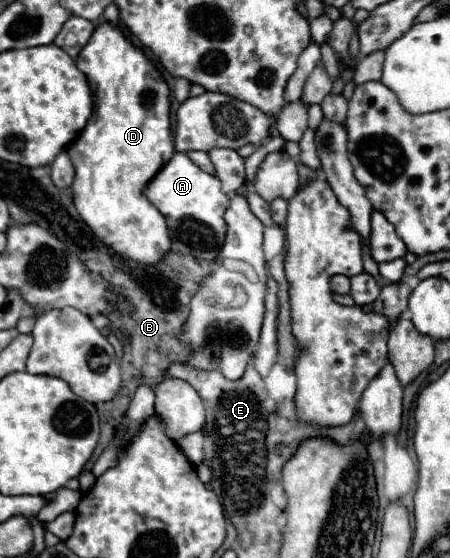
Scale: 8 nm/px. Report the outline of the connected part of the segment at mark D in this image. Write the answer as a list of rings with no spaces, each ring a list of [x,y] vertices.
[[[102,22],[88,44],[80,50],[76,66],[88,82],[92,82],[92,92],[96,100],[96,116],[92,115],[80,136],[66,148],[74,168],[76,178],[72,184],[74,204],[80,218],[90,226],[90,230],[108,246],[116,256],[128,256],[136,264],[156,264],[162,260],[172,246],[168,236],[168,226],[164,216],[148,202],[144,188],[148,180],[166,164],[166,154],[174,154],[174,142],[170,136],[170,90],[160,72],[150,64],[146,54],[138,50],[116,26]]]

